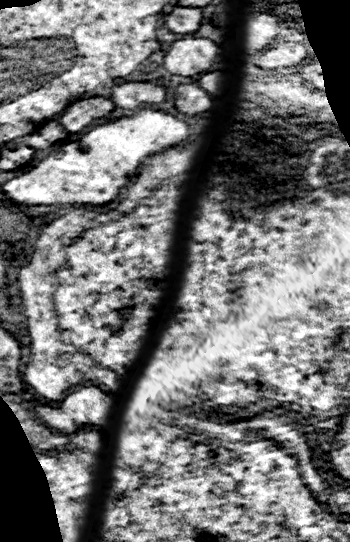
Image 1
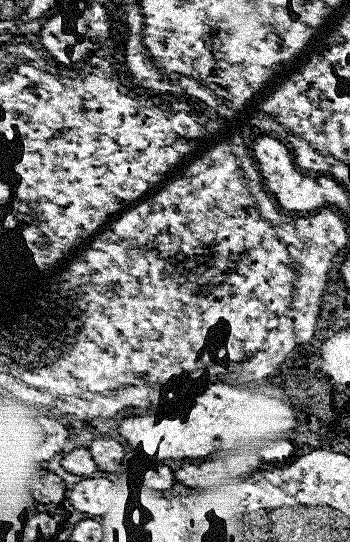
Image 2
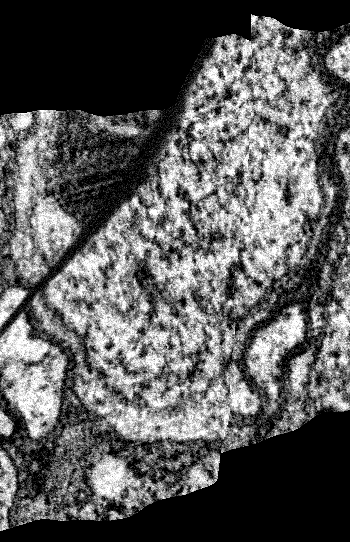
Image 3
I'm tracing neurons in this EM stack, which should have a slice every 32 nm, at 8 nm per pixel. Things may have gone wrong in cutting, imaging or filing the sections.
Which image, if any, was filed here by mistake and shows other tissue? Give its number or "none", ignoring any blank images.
none

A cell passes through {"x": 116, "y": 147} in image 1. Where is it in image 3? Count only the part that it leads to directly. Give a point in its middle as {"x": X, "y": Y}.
{"x": 30, "y": 371}

